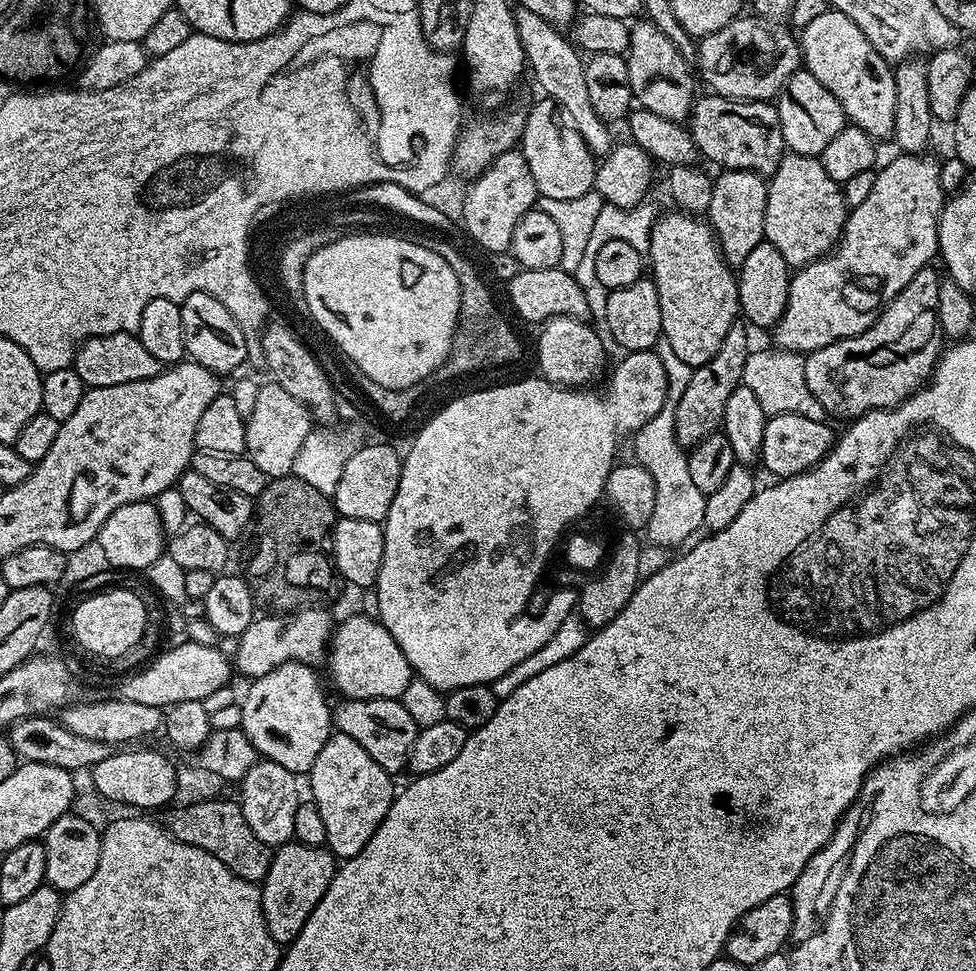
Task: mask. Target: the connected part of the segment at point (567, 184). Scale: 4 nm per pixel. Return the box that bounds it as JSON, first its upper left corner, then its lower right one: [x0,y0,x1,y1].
[522,98,597,198]

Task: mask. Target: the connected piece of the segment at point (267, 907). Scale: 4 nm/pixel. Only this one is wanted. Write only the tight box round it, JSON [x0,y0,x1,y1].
[260,842,337,946]

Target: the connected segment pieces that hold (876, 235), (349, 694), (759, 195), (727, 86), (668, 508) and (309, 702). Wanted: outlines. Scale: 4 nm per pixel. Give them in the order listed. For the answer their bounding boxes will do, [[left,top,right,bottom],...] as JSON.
[[774,154,946,354],[330,615,414,700],[706,168,768,270],[695,14,801,100],[631,340,706,548],[239,664,334,774]]

